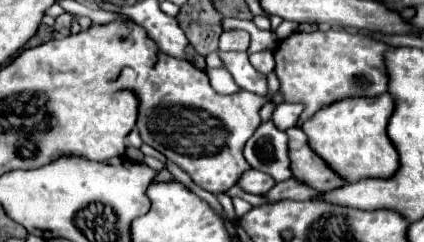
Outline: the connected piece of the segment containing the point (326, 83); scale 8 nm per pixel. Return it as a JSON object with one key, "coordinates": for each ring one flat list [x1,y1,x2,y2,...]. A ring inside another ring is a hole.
{"coordinates":[[315,30,293,32,281,40,273,50,275,74,279,78,279,94,285,102,303,104,305,110,297,120,297,128,303,126,321,108,343,98,375,98,387,92,387,70,383,64,383,52,387,46,365,34,351,34,345,30]]}

